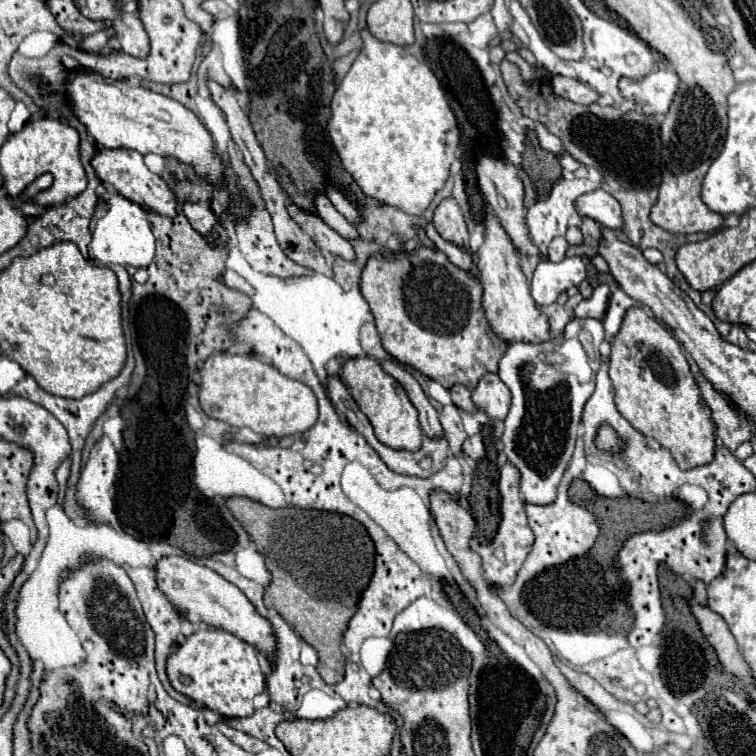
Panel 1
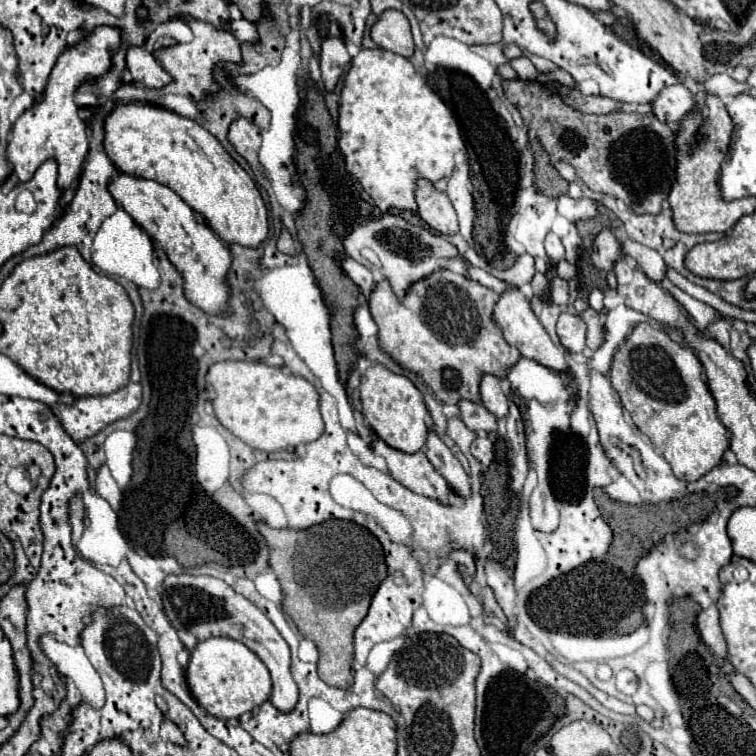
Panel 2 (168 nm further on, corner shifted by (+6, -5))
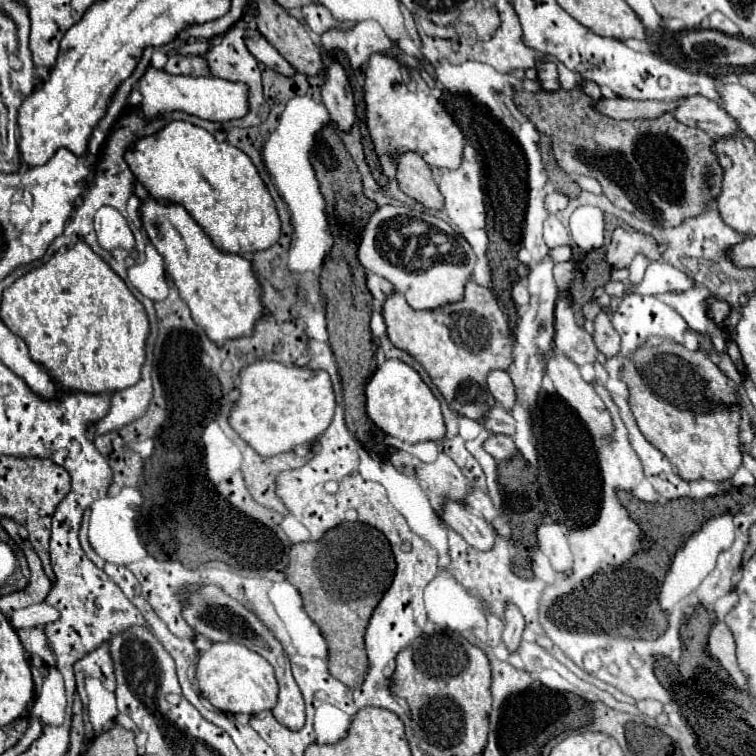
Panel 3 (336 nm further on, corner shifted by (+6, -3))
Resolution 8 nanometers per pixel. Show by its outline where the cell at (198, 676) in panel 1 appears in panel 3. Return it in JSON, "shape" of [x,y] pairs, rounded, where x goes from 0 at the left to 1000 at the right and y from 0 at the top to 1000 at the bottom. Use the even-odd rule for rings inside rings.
{"shape":[[[283,851],[275,861],[267,861],[259,877],[259,898],[267,922],[299,943],[339,946],[349,938],[360,938],[368,927],[368,903],[360,880],[317,851]]]}

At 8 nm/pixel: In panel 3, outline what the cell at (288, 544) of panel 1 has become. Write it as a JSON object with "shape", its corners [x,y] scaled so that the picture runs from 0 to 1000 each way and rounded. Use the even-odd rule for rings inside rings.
{"shape":[[[474,689],[452,692],[423,716],[394,718],[384,726],[384,747],[376,755],[378,766],[399,784],[405,811],[415,816],[415,824],[434,848],[437,893],[460,909],[476,909],[484,896],[481,835],[492,808],[519,774],[521,755],[524,742],[513,713],[500,700]]]}

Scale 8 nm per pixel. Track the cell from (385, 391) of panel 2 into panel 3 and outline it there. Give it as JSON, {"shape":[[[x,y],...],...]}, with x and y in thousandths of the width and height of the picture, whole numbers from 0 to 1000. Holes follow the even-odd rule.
{"shape":[[[511,475],[484,509],[484,546],[497,565],[511,575],[526,578],[537,586],[582,583],[590,575],[585,541],[579,525],[558,504],[550,488],[529,475]]]}

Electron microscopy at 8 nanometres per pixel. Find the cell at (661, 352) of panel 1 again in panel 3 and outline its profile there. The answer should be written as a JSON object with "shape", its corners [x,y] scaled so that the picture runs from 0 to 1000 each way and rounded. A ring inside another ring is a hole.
{"shape":[[[881,451],[881,456],[844,462],[825,483],[825,504],[833,512],[833,538],[849,575],[870,591],[892,615],[894,626],[907,636],[947,636],[958,639],[981,615],[979,597],[979,554],[981,533],[976,517],[963,507],[963,499],[939,478],[931,464],[910,464],[902,456]]]}

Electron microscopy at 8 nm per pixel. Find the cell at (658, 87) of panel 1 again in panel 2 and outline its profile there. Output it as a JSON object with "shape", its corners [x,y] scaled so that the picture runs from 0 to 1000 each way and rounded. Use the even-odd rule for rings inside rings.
{"shape":[[[897,110],[897,112],[886,112],[878,115],[868,131],[862,134],[862,149],[881,165],[892,168],[894,160],[902,157],[902,152],[907,152],[910,147],[918,144],[918,134],[915,134],[915,123],[907,112]]]}

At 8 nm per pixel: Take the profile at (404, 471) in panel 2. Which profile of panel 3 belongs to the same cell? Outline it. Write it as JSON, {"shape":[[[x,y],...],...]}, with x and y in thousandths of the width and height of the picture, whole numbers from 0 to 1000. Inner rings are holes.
{"shape":[[[587,668],[587,692],[608,705],[619,721],[624,721],[632,729],[648,729],[656,716],[656,702],[648,692],[643,692],[638,684],[627,681],[622,671],[616,668]]]}

